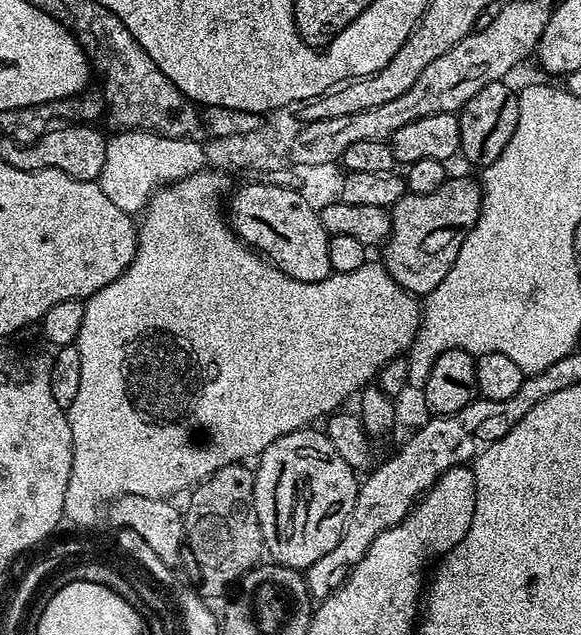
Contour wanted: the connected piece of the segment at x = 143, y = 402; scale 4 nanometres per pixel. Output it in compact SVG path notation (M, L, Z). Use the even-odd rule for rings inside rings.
M202 170L193 173L192 176L185 177L166 187L159 188L158 191L152 193L150 200L147 201L145 211L142 213L143 218L138 225L139 245L135 251L133 262L128 268L122 272L113 282L109 282L109 286L105 286L101 290L97 290L97 294L93 294L85 303L85 322L81 322L81 334L77 341L77 347L81 354L81 387L77 390L77 398L65 410L67 413L67 421L69 422L69 430L73 434L73 466L71 467L71 477L69 478L69 486L65 490L65 506L63 507L63 515L68 521L79 524L75 526L91 526L95 519L99 516L99 507L110 505L112 500L118 496L128 496L129 494L137 494L141 498L153 498L154 500L165 500L175 498L178 492L186 493L188 490L194 489L203 483L208 476L212 476L217 470L221 470L221 466L229 466L240 462L247 462L258 457L259 453L265 451L273 442L277 442L277 438L281 438L285 434L295 432L298 428L305 428L314 425L315 419L326 418L332 412L342 409L347 399L354 397L356 393L370 385L372 381L378 377L379 371L383 369L393 358L404 355L407 349L411 347L415 341L415 335L419 329L419 318L421 315L421 304L416 297L407 292L401 286L397 286L397 282L393 282L393 278L387 273L386 268L379 262L368 262L361 266L361 270L353 270L349 274L341 274L336 272L327 277L325 286L310 284L309 282L301 282L297 278L289 278L289 274L285 274L281 269L268 264L262 256L253 248L248 248L238 236L235 235L234 228L231 227L228 217L225 215L225 200L222 200L223 191L227 188L227 180L222 171L219 170Z

